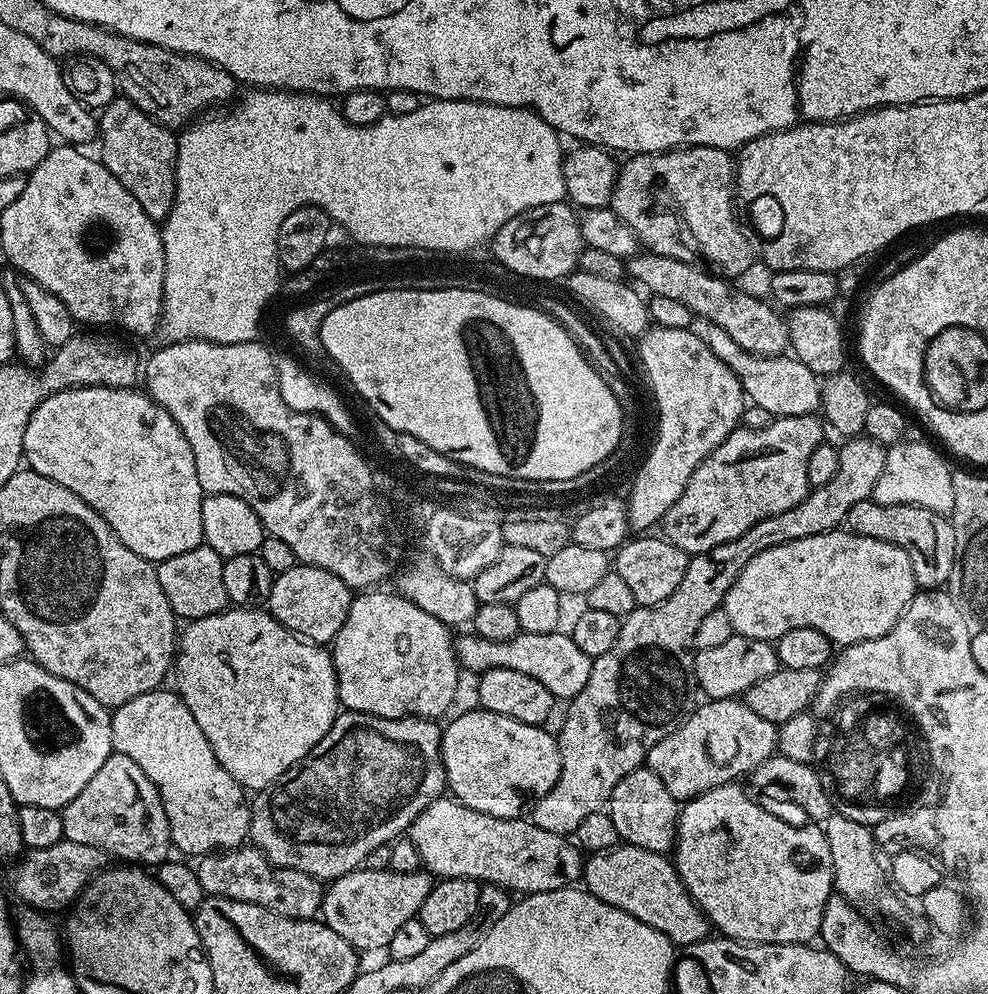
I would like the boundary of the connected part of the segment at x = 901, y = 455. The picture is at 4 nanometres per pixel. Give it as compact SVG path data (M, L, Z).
M911 438L891 445L886 451L886 466L878 482L874 482L870 499L886 506L922 506L939 516L951 517L954 510L953 469L944 461L945 453L936 448Z

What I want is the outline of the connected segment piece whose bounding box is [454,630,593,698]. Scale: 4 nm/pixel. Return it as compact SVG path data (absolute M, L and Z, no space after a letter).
M557 630L550 634L530 634L520 631L514 638L506 642L492 642L475 634L468 636L457 635L454 643L456 646L456 658L460 662L461 669L468 668L473 674L479 674L486 670L501 668L502 670L518 670L527 674L529 678L538 678L546 690L557 698L571 698L586 686L586 678L590 678L593 657L582 654L578 646L574 646L571 635Z

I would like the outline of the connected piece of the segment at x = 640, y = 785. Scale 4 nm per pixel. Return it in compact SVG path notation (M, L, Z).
M646 766L630 770L618 786L614 786L614 794L610 794L606 809L610 822L614 822L621 841L638 846L642 850L651 852L663 852L665 854L673 851L676 843L676 819L680 816L678 802L662 786L662 778L654 774Z

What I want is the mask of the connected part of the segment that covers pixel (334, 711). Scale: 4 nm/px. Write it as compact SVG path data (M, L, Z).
M229 606L218 614L210 614L206 618L185 623L178 636L178 647L174 657L174 676L175 672L176 680L180 683L178 695L190 710L190 714L194 714L194 722L198 722L202 734L206 734L206 742L210 742L210 750L214 750L214 758L222 762L226 774L230 774L230 778L234 778L234 782L238 782L245 790L268 788L275 780L281 780L293 766L302 762L302 758L306 758L306 754L310 754L310 750L314 750L314 746L318 746L318 742L322 742L322 738L326 738L326 730L334 726L342 708L331 651L327 647L305 640L303 636L297 636L295 632L282 626L282 622L274 619L271 612L261 610L259 607Z

